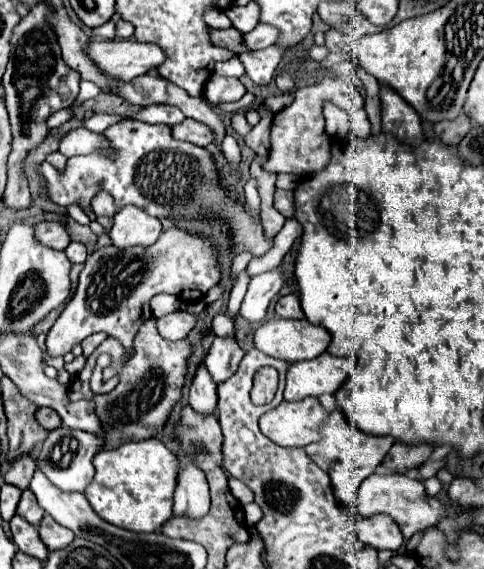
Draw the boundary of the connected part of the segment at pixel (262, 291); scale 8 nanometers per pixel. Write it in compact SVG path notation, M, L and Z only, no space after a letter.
M277 266L269 272L253 276L249 282L249 290L245 294L245 300L241 304L241 316L249 322L263 320L269 302L279 294L283 284L285 284L283 266Z

